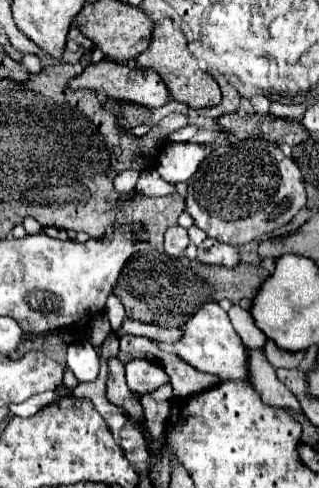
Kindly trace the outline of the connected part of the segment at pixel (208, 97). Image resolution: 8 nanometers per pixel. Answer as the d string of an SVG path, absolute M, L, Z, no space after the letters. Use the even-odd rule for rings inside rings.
M159 19L153 25L153 35L151 35L149 47L135 59L135 65L137 65L137 69L157 71L161 75L161 79L165 81L171 99L185 103L191 109L215 107L221 103L219 85L215 83L215 79L209 73L205 73L197 67L197 59L187 51L187 41L185 41L181 29L177 29L171 19Z

